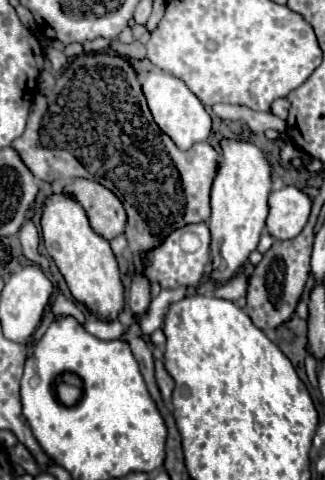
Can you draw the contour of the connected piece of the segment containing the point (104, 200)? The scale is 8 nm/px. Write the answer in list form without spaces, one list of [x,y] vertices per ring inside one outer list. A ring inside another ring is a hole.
[[[76,178],[70,186],[64,188],[64,192],[70,192],[84,206],[90,226],[96,234],[100,234],[106,240],[112,240],[124,232],[124,206],[108,188],[100,186],[94,180]]]

